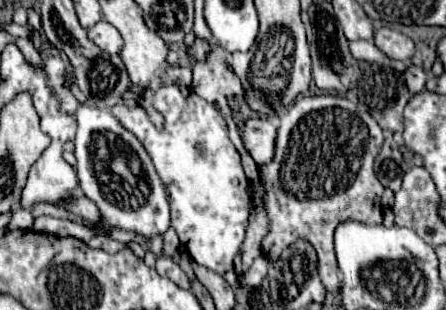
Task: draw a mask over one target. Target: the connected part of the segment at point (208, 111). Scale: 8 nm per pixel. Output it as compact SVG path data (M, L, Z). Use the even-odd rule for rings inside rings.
M164 85L158 91L154 91L152 105L158 113L164 115L164 127L156 129L146 115L146 109L142 105L126 107L124 103L118 103L112 107L112 115L126 127L130 133L138 137L138 141L146 147L156 173L160 175L162 183L166 185L170 193L170 211L172 211L172 223L218 223L214 227L222 227L226 235L234 235L234 239L244 239L246 223L250 217L250 183L244 175L244 167L240 161L240 153L232 145L228 137L228 127L220 115L220 111L214 107L214 103L208 103L200 95L196 95L190 87L184 85Z

